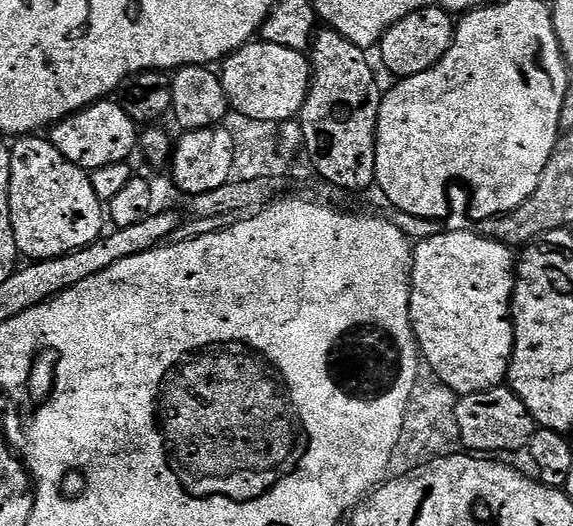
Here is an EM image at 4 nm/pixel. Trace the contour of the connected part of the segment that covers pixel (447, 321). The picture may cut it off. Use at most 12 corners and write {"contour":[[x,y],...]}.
{"contour":[[447,229],[413,249],[409,316],[456,394],[513,360],[514,250]]}

